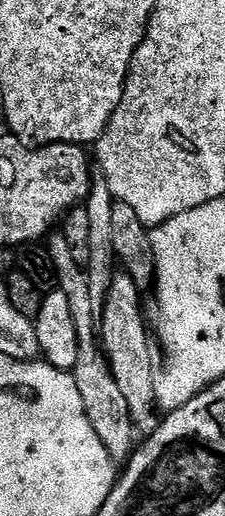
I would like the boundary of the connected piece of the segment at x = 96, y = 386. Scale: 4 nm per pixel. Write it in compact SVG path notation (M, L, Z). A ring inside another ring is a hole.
M61 235L52 236L46 242L46 246L47 250L51 252L51 258L55 264L58 292L69 295L73 323L77 326L77 363L73 370L77 389L81 391L81 399L85 403L85 409L89 415L89 421L93 423L93 429L97 431L99 439L105 443L113 460L116 463L126 462L136 448L137 432L131 421L129 404L125 403L120 384L114 378L111 365L101 344L100 322L97 320L92 300L89 299L89 279L86 268L73 260L69 243Z

